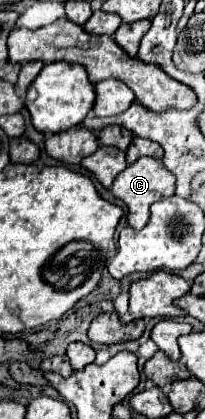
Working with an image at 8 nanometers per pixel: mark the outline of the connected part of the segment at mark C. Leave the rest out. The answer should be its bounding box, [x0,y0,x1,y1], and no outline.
[111,156,175,230]

